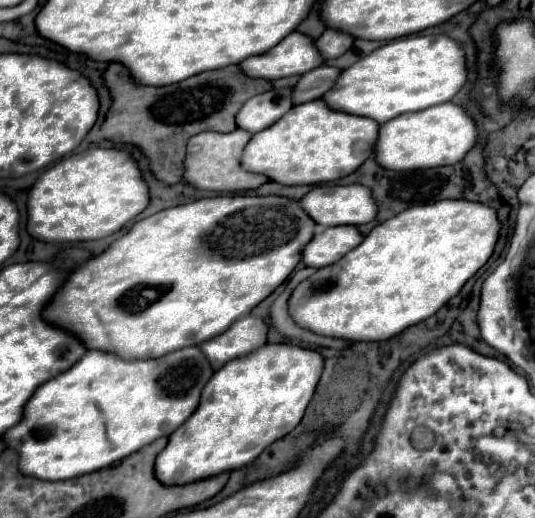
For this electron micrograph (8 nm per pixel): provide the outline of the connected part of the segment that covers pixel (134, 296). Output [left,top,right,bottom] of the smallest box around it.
[48,195,316,359]

